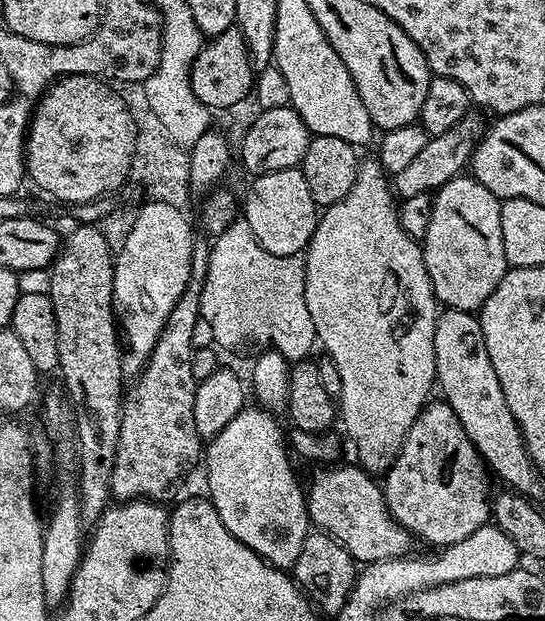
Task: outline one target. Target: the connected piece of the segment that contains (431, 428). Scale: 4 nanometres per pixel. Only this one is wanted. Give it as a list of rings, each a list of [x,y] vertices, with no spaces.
[[[435,400],[424,405],[413,427],[409,427],[397,459],[385,474],[382,487],[393,519],[397,519],[397,523],[408,529],[418,540],[420,537],[434,547],[442,547],[466,539],[473,535],[473,531],[492,520],[493,488],[491,489],[492,478],[483,456],[477,451],[477,447],[473,447],[469,435],[465,435],[461,419],[453,415],[453,407],[449,407],[446,401]]]

